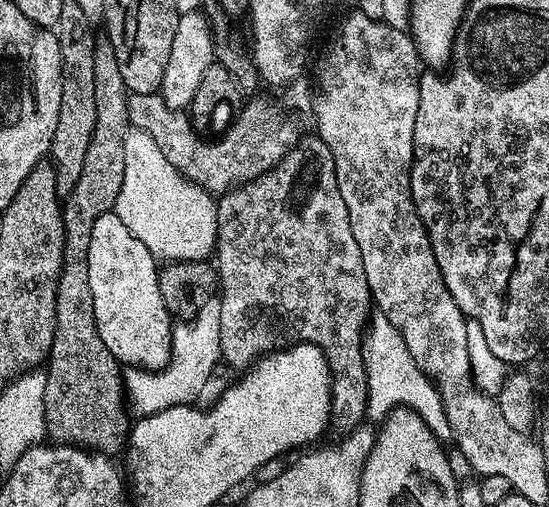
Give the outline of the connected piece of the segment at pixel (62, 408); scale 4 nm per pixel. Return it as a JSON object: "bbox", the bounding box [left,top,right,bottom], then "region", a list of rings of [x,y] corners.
{"bbox":[44,40,131,452],"region":[[[106,40],[95,41],[94,51],[96,52],[96,128],[92,128],[92,144],[88,144],[88,152],[84,155],[84,168],[80,171],[80,180],[76,180],[76,188],[72,188],[72,192],[65,195],[62,208],[64,252],[56,284],[56,332],[52,340],[48,365],[44,370],[46,375],[44,408],[46,432],[55,443],[110,452],[113,451],[113,446],[121,438],[123,441],[128,434],[127,411],[124,409],[124,374],[112,352],[104,348],[100,332],[96,332],[92,288],[88,288],[88,244],[92,244],[92,224],[96,224],[100,216],[111,213],[120,196],[120,184],[124,184],[124,136],[127,130],[131,129],[131,125],[130,113],[126,107],[128,91],[120,76],[120,64],[116,64],[116,52]]]}

